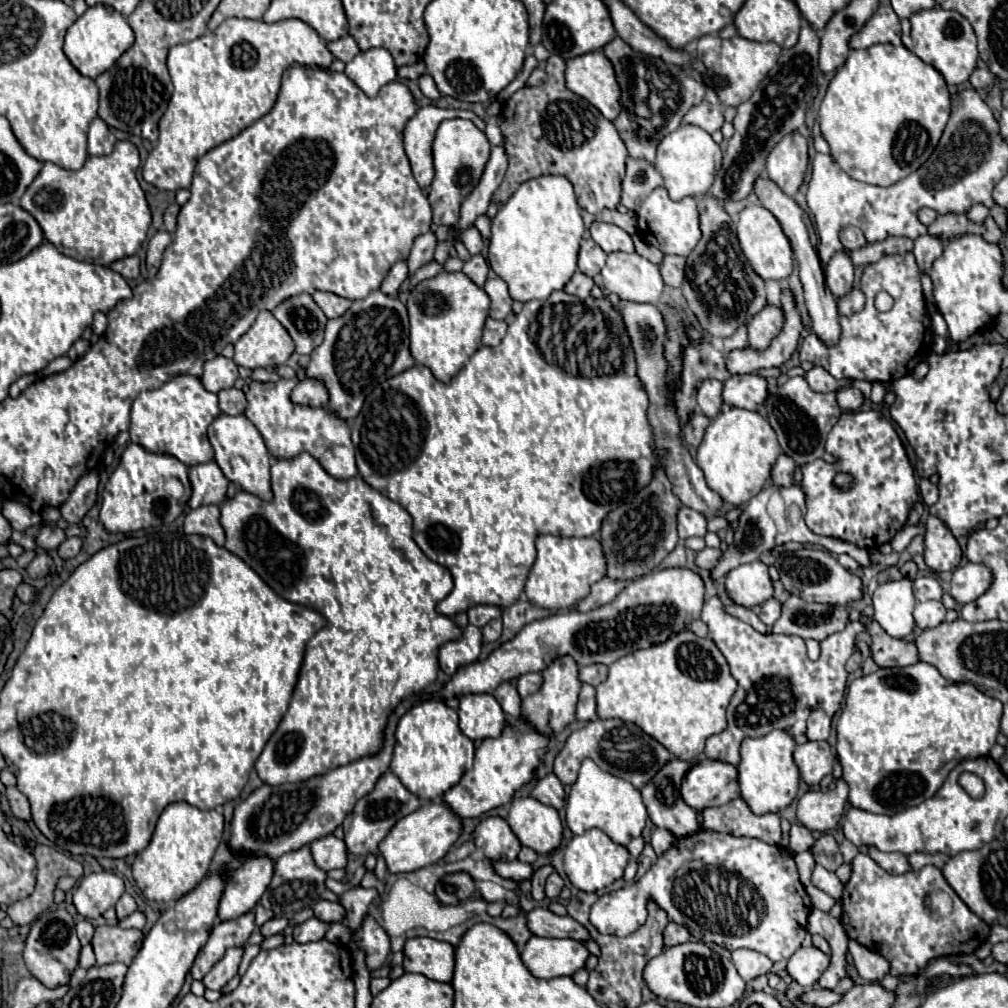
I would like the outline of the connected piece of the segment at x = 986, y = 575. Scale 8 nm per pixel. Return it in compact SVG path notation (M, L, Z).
M964 563L958 569L954 569L952 581L950 581L950 595L956 599L956 603L966 605L974 599L978 599L988 587L990 587L990 569L976 563Z

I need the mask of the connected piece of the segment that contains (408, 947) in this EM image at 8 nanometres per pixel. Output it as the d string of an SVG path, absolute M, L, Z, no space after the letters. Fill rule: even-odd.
M430 937L408 939L404 945L404 971L450 983L454 971L454 947Z

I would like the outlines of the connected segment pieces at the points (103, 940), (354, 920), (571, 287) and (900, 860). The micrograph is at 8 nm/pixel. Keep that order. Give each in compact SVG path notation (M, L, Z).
M102 925L96 927L92 937L92 947L98 965L120 961L130 965L134 955L142 947L142 931L138 929L120 929L118 925Z
M361 886L347 890L340 895L340 905L346 909L346 917L350 923L350 929L360 927L364 915L368 913L368 905L372 903L372 899L378 895L376 889L366 889Z
M576 271L576 273L572 275L572 279L566 283L564 291L566 291L568 295L574 295L574 297L582 297L582 299L586 299L586 297L590 295L590 289L592 289L592 287L594 287L594 281L592 281L590 277L586 277L584 273Z
M870 847L870 853L868 853L882 869L886 869L888 873L906 873L910 871L910 863L906 859L906 855L902 853L882 853L878 851L876 847Z

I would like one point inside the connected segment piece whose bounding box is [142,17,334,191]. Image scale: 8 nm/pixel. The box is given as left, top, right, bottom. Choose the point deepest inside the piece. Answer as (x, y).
(225, 80)

